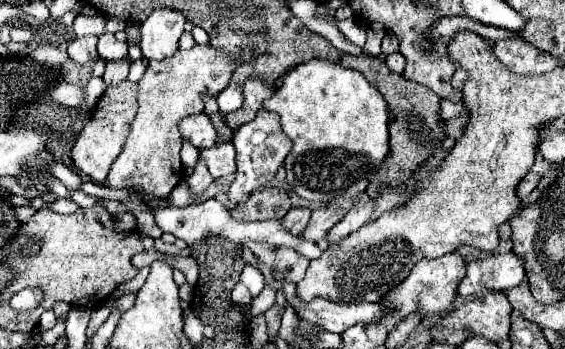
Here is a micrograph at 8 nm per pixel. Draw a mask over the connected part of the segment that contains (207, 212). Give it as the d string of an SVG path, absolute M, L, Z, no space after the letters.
M209 199L201 205L187 205L187 207L181 207L181 209L175 209L175 207L167 207L167 209L159 209L155 211L155 221L157 225L165 231L165 233L171 233L175 235L177 239L183 239L187 245L195 245L199 243L201 239L205 237L211 237L211 235L219 235L228 240L232 240L234 243L241 243L245 239L251 241L265 241L273 247L291 247L295 249L297 253L301 253L303 257L307 259L317 259L321 257L321 249L313 243L309 245L307 241L301 241L301 237L293 237L291 233L285 233L285 229L281 229L281 223L279 221L261 221L261 223L239 223L235 221L229 211L215 199Z

